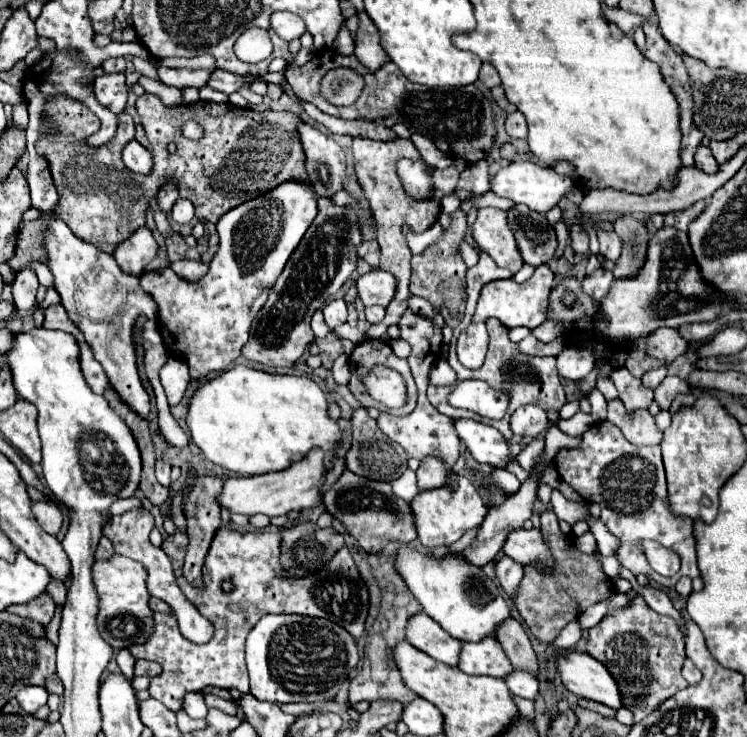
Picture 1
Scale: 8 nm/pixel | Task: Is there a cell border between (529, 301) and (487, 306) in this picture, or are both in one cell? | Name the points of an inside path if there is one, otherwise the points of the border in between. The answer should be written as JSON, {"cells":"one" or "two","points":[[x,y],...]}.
{"cells":"one","points":[[508,299]]}

